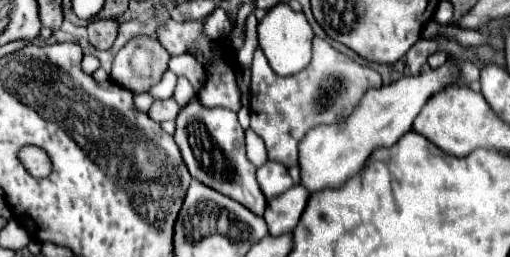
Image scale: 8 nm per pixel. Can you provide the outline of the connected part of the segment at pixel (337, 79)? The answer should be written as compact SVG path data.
M314 37L314 55L310 65L290 77L276 75L262 55L261 48L257 47L252 59L250 129L262 137L270 161L278 161L286 167L298 165L298 145L312 127L346 119L366 89L380 85L380 73L338 53L320 37Z

